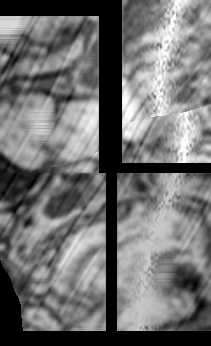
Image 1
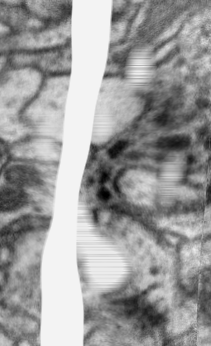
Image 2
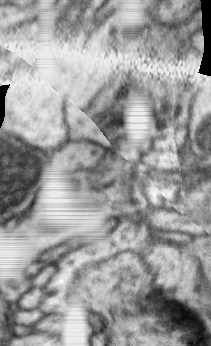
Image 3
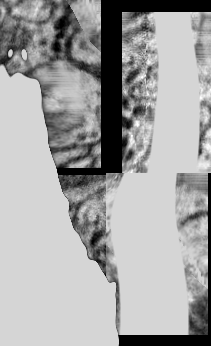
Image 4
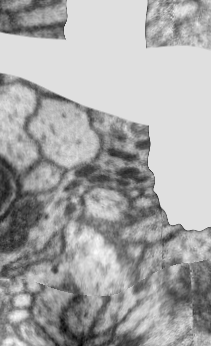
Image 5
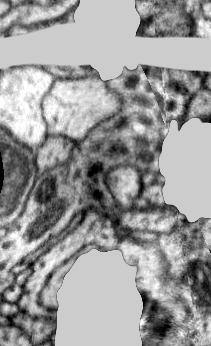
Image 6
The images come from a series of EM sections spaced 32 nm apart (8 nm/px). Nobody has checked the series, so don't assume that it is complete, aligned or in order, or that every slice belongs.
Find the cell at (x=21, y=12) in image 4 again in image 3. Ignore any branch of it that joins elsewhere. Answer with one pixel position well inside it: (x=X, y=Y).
(x=71, y=156)

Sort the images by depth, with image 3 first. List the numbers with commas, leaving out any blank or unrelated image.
3, 6, 1, 2, 5, 4

